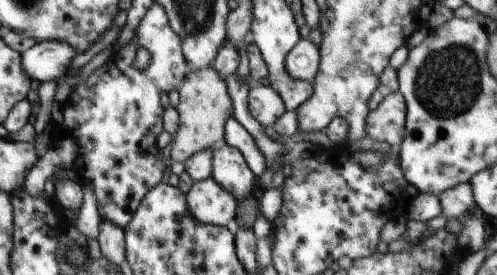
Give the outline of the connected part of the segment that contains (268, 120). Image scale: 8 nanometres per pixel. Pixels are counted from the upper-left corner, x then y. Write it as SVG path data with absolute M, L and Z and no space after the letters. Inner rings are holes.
M253 83L249 89L248 107L251 116L265 128L272 127L286 113L281 95L271 86L259 83Z

